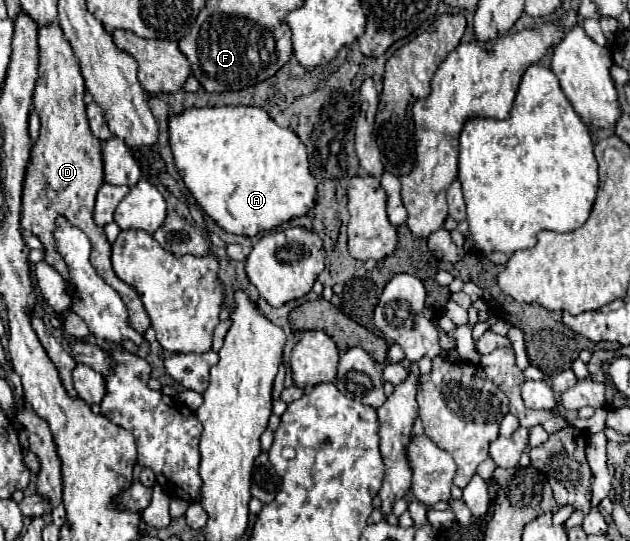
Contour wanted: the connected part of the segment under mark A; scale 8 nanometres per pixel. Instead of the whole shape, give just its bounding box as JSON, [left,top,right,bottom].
[169,107,317,237]

